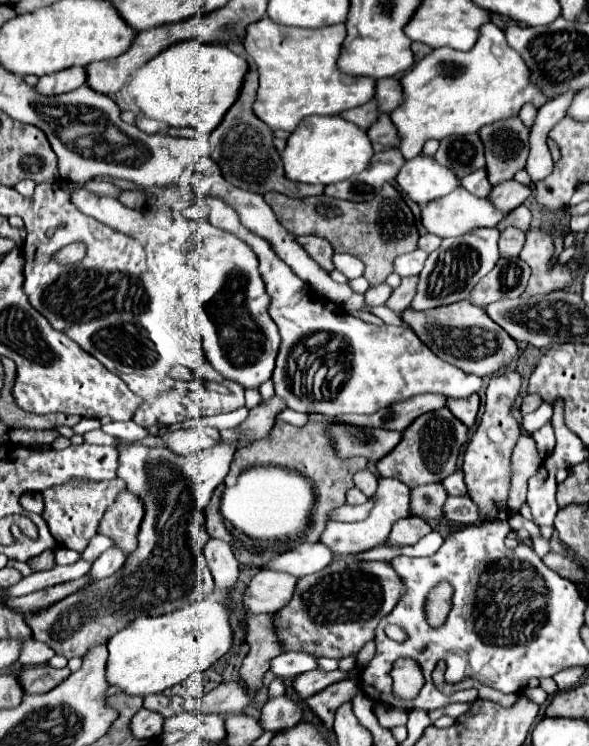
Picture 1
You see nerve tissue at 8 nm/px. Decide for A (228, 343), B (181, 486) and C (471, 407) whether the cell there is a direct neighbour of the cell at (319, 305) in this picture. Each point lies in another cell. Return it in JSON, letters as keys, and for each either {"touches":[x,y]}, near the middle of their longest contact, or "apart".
{"A":{"touches":[262,282]},"B":{"touches":[281,399]},"C":{"touches":[461,397]}}

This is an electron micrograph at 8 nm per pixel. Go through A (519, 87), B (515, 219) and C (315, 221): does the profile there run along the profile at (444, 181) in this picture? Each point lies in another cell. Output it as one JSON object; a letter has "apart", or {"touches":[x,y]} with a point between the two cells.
{"A":{"touches":[414,157]},"B":"apart","C":{"touches":[400,192]}}

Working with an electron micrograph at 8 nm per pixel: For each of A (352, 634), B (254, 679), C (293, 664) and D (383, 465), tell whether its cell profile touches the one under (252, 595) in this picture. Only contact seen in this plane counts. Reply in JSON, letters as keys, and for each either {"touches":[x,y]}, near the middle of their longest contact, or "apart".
{"A":{"touches":[289,600]},"B":{"touches":[259,613]},"C":"apart","D":"apart"}

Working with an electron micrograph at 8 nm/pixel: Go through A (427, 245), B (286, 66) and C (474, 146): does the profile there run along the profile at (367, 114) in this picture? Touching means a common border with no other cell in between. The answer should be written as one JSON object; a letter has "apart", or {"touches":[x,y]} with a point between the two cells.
{"A":"apart","B":{"touches":[355,106]},"C":"apart"}

